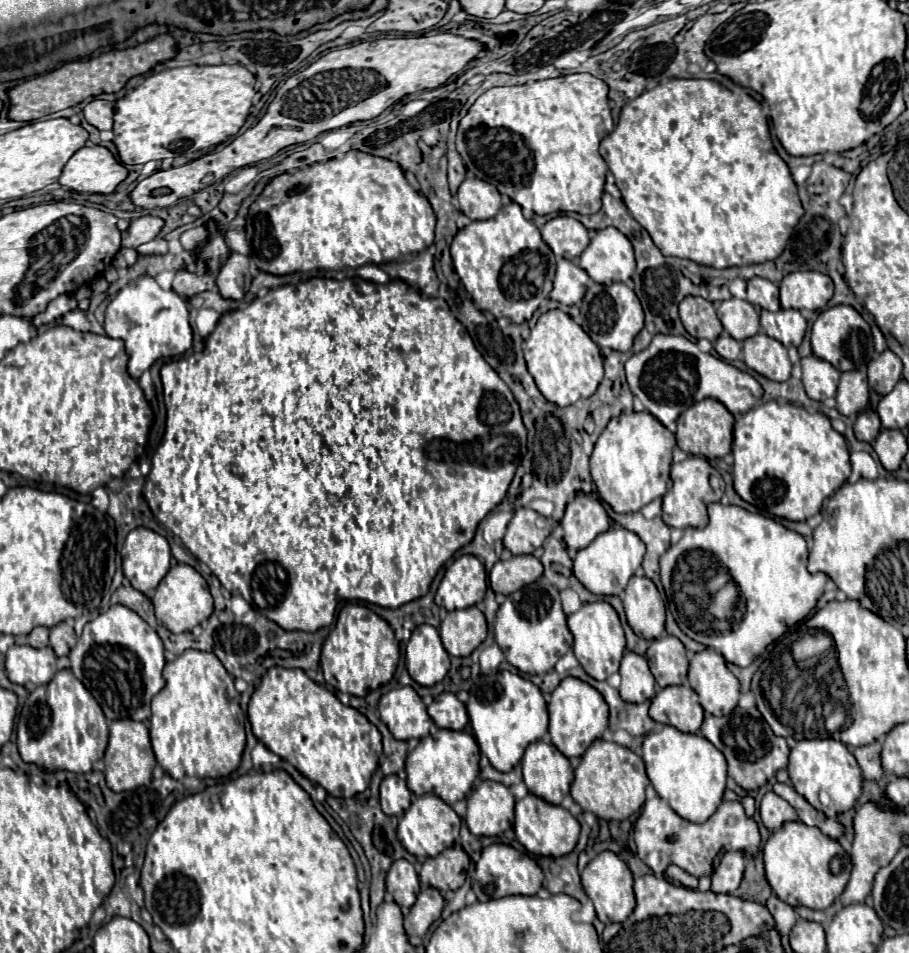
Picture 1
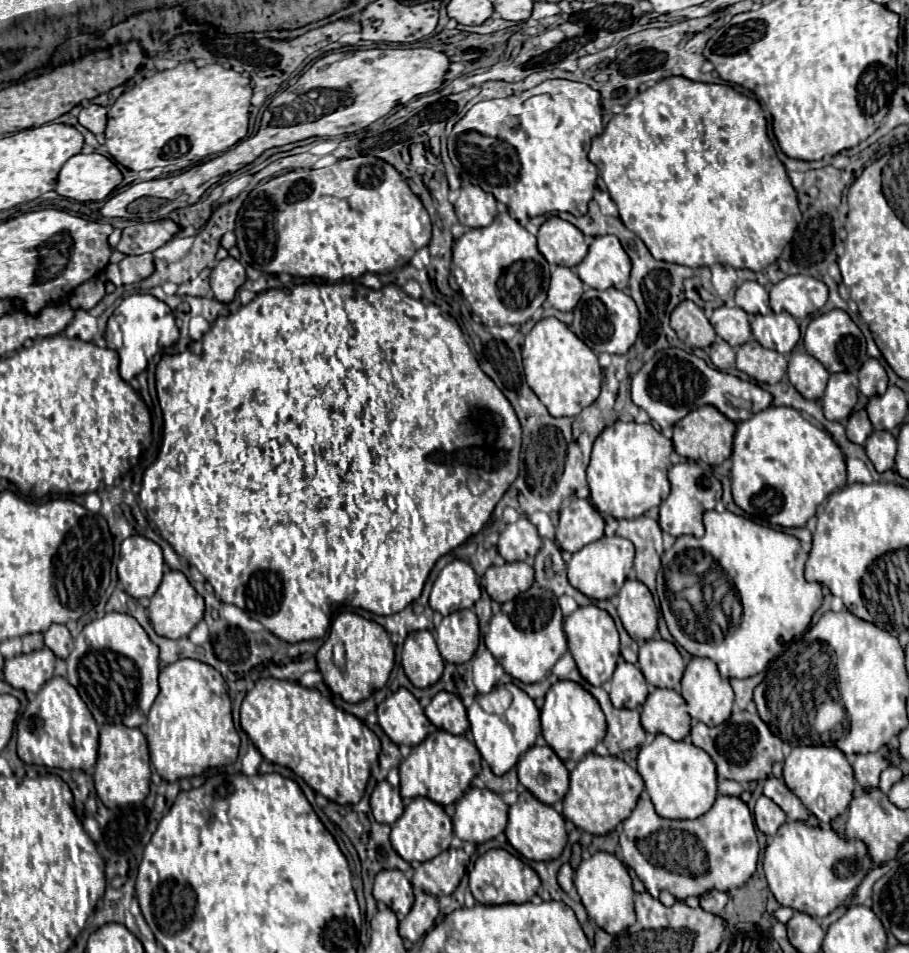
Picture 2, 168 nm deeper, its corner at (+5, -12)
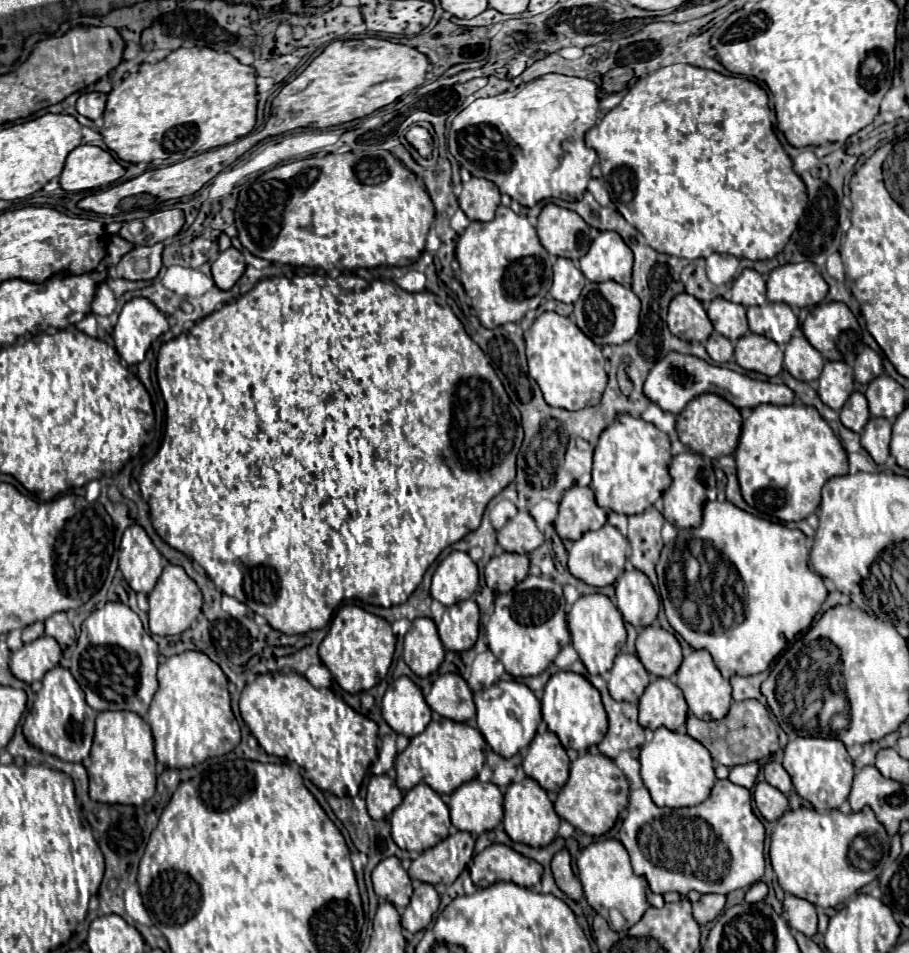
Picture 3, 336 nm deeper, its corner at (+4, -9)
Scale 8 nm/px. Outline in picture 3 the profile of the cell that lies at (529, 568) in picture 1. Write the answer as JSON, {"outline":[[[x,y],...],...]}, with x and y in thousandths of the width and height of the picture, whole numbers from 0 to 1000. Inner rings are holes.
{"outline":[[[552,580],[548,584],[541,584],[539,591],[532,597],[535,614],[543,622],[559,622],[563,620],[576,605],[581,605],[583,589],[579,582],[570,580]]]}

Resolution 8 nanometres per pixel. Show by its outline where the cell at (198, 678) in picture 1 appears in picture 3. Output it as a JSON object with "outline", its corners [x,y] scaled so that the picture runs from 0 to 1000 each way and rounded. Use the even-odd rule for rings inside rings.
{"outline":[[[205,683],[198,687],[185,689],[174,700],[174,717],[176,721],[167,733],[167,740],[161,752],[169,771],[169,786],[172,786],[174,801],[178,801],[185,807],[213,805],[231,794],[242,794],[242,792],[253,790],[264,780],[264,763],[253,744],[253,727],[249,723],[251,712],[246,710],[244,702],[224,685]]]}

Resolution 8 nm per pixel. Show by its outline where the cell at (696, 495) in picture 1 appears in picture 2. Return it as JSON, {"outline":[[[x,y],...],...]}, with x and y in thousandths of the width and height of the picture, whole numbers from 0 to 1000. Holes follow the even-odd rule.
{"outline":[[[747,485],[738,489],[736,493],[736,506],[738,506],[738,518],[734,525],[727,527],[727,537],[725,537],[725,552],[729,558],[738,562],[751,562],[751,560],[762,560],[762,562],[773,562],[773,539],[778,535],[785,534],[789,526],[793,523],[794,509],[787,502],[781,512],[774,513],[771,504],[773,492],[767,485]]]}

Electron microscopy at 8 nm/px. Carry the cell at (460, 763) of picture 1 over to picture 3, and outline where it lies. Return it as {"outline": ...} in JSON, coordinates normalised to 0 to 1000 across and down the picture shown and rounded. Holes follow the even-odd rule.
{"outline":[[[475,754],[466,769],[451,775],[451,782],[438,790],[436,794],[436,820],[442,830],[455,828],[462,822],[480,828],[484,834],[495,834],[508,822],[515,822],[526,815],[528,807],[532,805],[532,786],[535,778],[530,769],[513,759],[502,759],[497,754]]]}

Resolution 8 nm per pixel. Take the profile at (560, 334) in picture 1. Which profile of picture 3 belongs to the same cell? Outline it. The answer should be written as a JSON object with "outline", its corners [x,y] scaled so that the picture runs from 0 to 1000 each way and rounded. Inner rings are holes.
{"outline":[[[596,328],[579,347],[579,375],[583,396],[594,404],[598,419],[607,427],[636,431],[647,425],[658,425],[669,393],[664,389],[664,373],[625,333],[614,328]]]}

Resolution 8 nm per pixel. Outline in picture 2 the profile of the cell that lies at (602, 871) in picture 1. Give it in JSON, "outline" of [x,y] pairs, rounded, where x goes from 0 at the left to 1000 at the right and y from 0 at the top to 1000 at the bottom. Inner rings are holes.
{"outline":[[[657,894],[650,900],[641,902],[637,911],[633,913],[633,932],[639,940],[639,946],[648,959],[648,963],[655,965],[655,970],[670,980],[681,980],[699,970],[699,955],[696,955],[696,930],[690,909],[670,894]]]}

